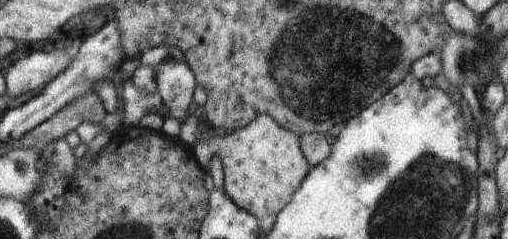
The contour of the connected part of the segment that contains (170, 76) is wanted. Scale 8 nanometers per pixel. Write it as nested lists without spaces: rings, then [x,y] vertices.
[[[165,59],[161,65],[155,67],[157,73],[157,92],[163,100],[163,104],[167,111],[173,115],[173,118],[181,123],[181,119],[187,115],[191,99],[193,99],[193,91],[195,91],[195,77],[191,73],[191,69],[187,67],[188,62],[179,63],[174,59]]]

